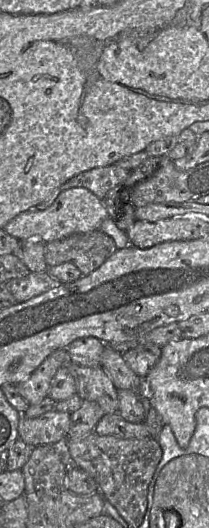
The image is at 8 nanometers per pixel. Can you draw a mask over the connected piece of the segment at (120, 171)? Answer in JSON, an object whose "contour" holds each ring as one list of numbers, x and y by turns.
{"contour":[[117,164,96,167,82,172,56,188,45,201,31,210,42,211,47,209,61,192,74,187,84,187,103,200,112,189,122,184,128,178,130,172]]}

